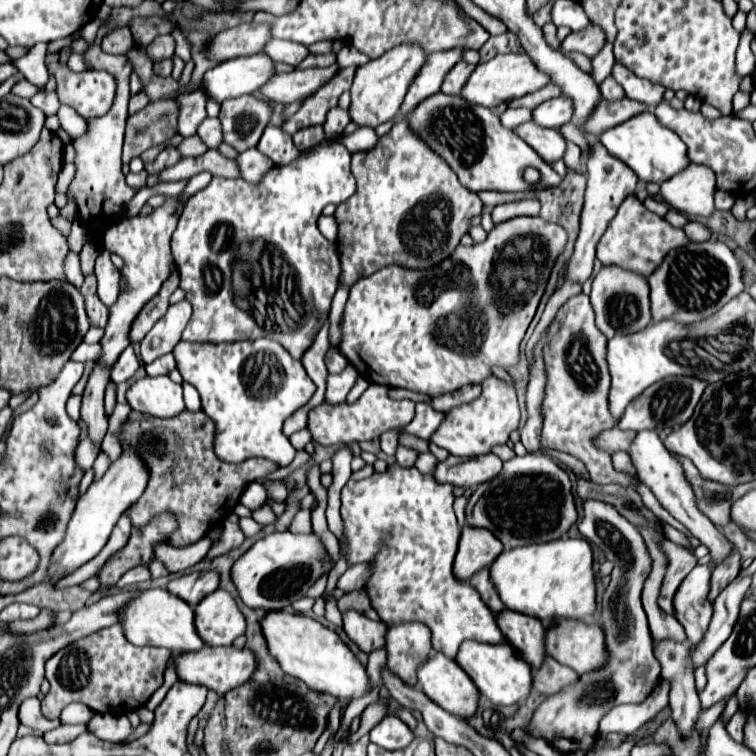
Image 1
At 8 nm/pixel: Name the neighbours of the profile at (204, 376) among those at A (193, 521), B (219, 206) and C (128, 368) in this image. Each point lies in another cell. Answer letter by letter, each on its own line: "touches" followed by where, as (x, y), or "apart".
A: touches (233, 461)
B: touches (246, 339)
C: apart

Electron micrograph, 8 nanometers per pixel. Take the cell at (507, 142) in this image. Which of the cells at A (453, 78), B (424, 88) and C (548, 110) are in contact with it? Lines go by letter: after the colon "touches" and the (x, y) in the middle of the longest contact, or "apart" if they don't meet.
A: touches (448, 93)
B: touches (421, 102)
C: apart

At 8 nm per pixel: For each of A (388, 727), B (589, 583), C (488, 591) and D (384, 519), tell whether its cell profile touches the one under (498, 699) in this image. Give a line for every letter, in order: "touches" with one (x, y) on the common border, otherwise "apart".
A: apart
B: apart
C: apart
D: touches (477, 641)

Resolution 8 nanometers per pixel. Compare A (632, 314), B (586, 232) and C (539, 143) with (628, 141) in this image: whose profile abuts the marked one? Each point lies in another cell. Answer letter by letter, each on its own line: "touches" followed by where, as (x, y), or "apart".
A: apart
B: touches (619, 159)
C: apart

